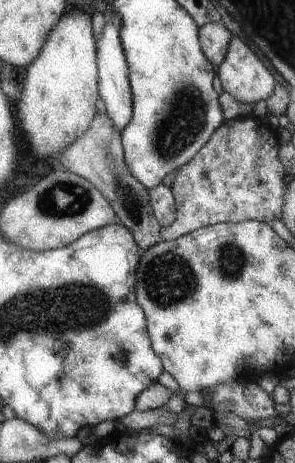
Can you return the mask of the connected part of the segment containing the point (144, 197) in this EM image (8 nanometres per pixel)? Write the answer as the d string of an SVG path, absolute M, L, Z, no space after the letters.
M107 111L98 114L95 122L86 135L83 135L74 145L61 153L62 165L71 172L91 179L100 191L107 195L117 211L119 221L133 231L135 239L144 248L144 251L163 240L162 226L156 219L151 204L149 189L131 172L127 166L126 152L124 151L123 132L115 126L114 120Z

